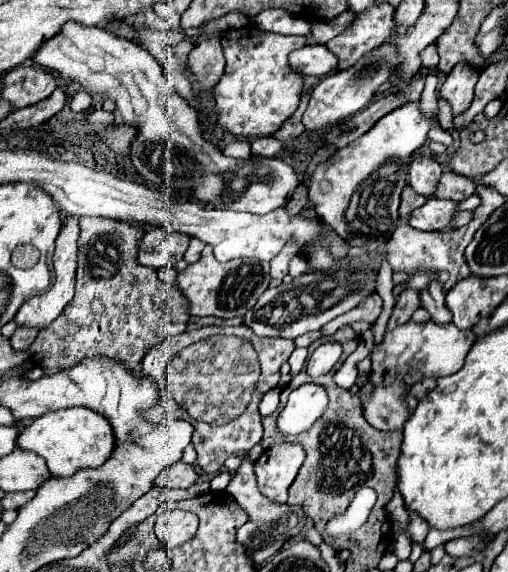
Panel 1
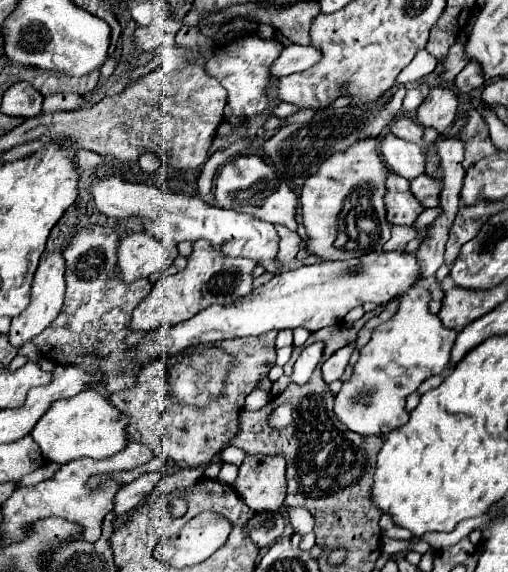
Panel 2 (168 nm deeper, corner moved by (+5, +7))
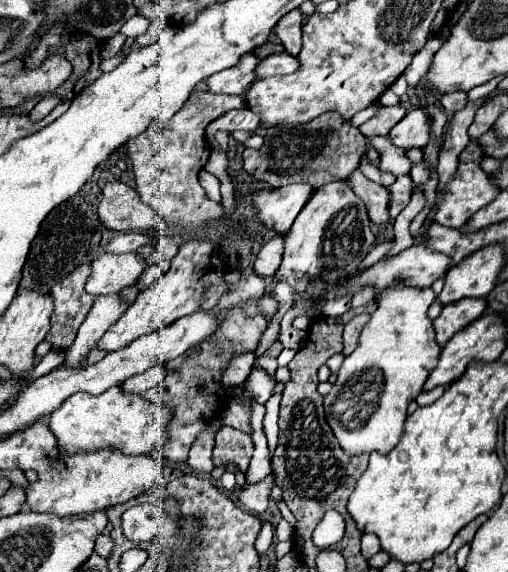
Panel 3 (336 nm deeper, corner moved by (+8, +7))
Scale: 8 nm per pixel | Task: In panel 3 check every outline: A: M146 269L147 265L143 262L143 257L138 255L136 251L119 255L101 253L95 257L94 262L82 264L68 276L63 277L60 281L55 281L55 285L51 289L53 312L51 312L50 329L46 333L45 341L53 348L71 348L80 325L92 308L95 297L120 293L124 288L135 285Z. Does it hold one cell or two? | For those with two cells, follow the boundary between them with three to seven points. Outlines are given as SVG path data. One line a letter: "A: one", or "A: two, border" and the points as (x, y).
A: two, border (90, 264), (90, 271), (83, 287), (94, 297)

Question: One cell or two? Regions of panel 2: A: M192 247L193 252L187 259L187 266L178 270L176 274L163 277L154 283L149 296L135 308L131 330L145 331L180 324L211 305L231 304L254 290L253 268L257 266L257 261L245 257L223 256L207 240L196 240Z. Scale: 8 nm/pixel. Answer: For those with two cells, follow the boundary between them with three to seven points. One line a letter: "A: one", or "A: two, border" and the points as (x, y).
A: one

